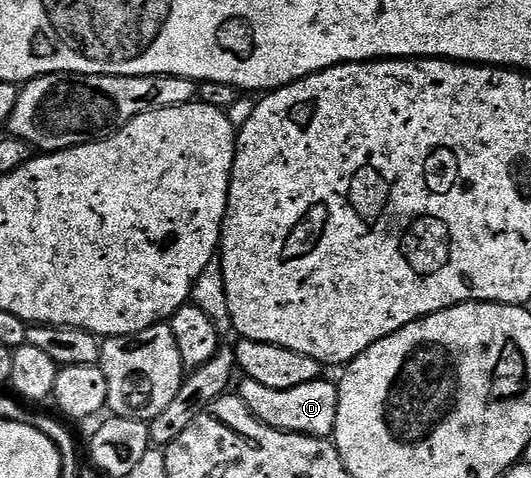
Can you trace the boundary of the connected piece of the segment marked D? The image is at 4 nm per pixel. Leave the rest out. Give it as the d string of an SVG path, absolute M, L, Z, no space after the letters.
M248 378L242 379L239 395L241 401L267 426L284 432L298 432L304 436L332 437L333 427L337 421L337 384L322 378L295 386L291 390L271 390Z

